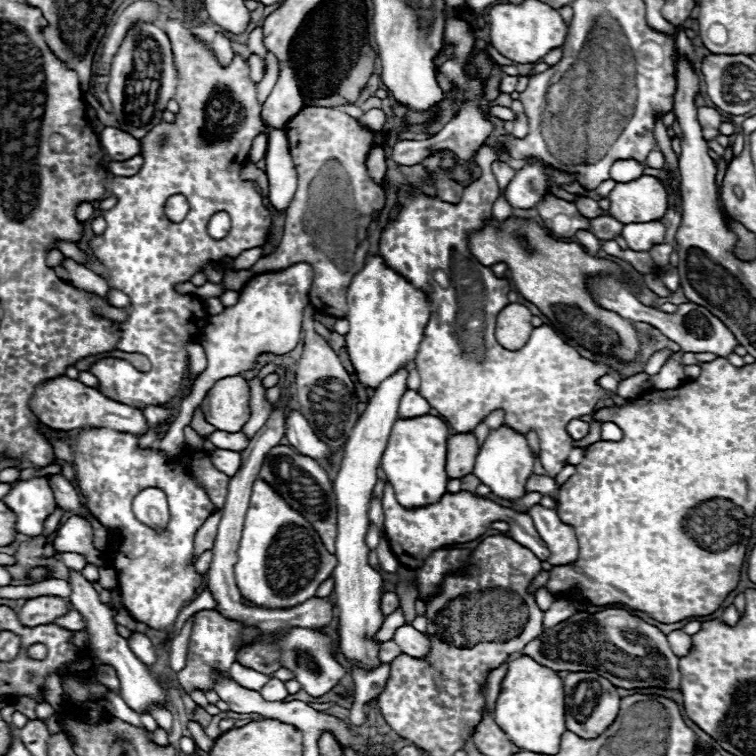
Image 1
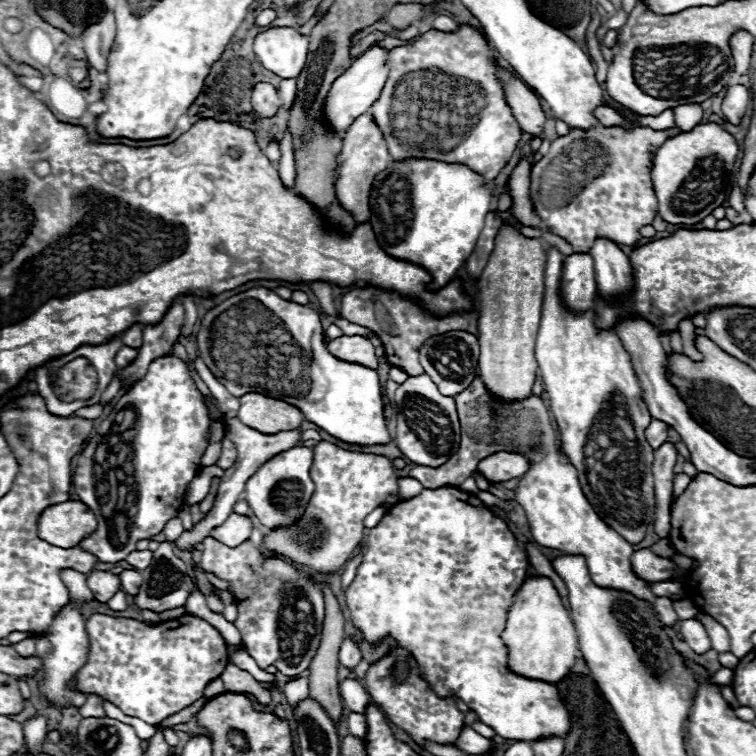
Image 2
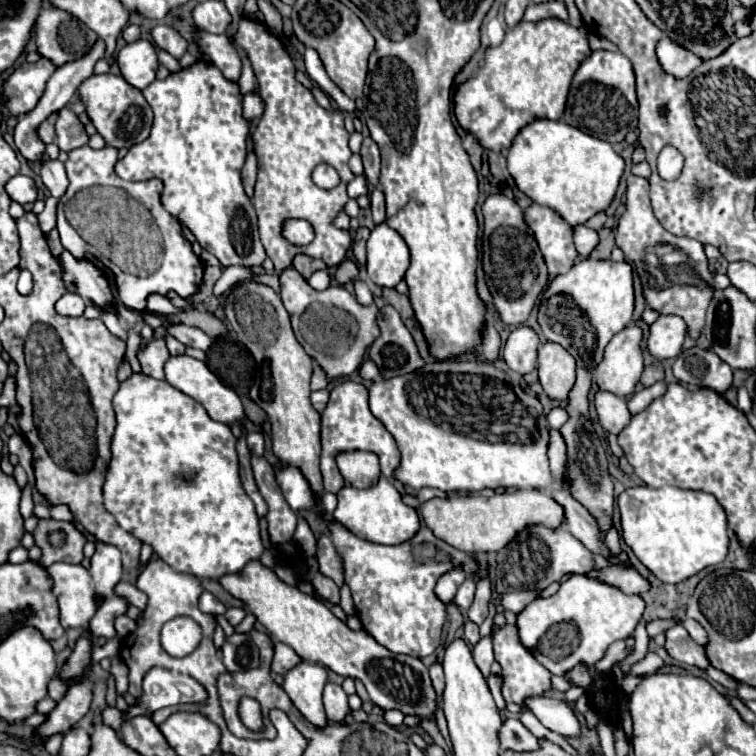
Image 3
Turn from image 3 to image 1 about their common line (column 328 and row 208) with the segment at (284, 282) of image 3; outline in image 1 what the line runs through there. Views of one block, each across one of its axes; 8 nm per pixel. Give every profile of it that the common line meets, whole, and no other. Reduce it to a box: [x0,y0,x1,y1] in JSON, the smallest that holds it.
[250,108,386,318]

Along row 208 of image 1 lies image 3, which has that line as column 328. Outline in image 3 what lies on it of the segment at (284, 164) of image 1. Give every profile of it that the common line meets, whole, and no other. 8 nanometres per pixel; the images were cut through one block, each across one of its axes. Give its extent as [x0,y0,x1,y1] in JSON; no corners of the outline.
[308,270,330,290]

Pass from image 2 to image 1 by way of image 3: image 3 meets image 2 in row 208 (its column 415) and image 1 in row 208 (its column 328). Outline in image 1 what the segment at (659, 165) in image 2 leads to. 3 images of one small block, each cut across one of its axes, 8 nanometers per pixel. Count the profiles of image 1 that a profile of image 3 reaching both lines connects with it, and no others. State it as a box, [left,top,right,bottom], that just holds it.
[608,176,668,224]

